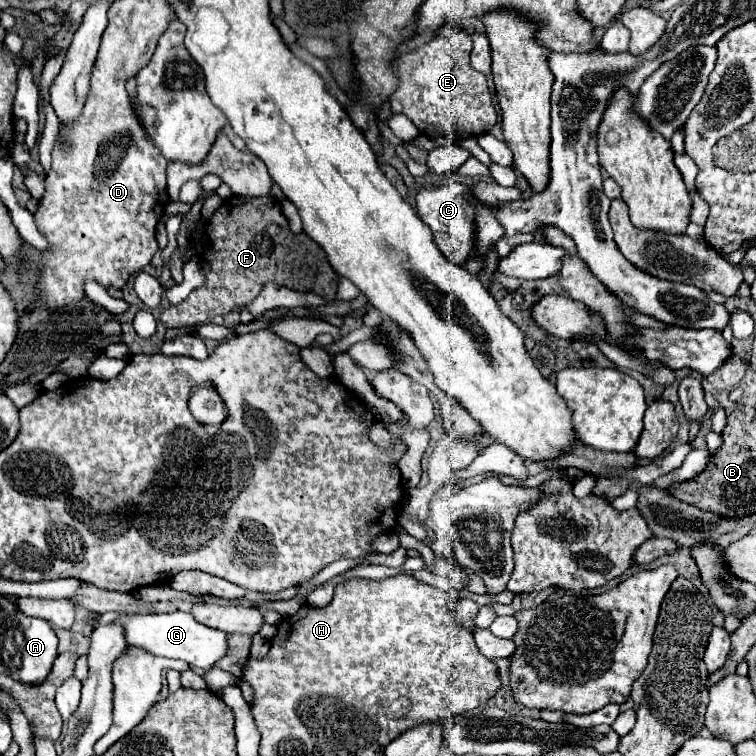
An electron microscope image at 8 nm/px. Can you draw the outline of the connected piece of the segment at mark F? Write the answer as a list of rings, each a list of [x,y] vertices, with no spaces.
[[[231,196],[229,200],[223,202],[223,206],[213,214],[211,222],[205,224],[207,230],[207,246],[203,250],[203,272],[207,276],[205,286],[193,290],[189,298],[185,298],[179,306],[173,306],[169,310],[161,310],[161,322],[167,328],[181,328],[181,326],[199,326],[205,324],[207,318],[213,316],[223,316],[229,314],[233,308],[251,304],[257,294],[261,292],[263,284],[273,280],[281,286],[293,288],[297,292],[315,292],[315,294],[325,294],[327,300],[335,298],[339,276],[331,268],[331,264],[325,258],[325,252],[315,240],[311,240],[307,234],[293,234],[289,228],[287,218],[281,212],[281,204],[273,196]]]

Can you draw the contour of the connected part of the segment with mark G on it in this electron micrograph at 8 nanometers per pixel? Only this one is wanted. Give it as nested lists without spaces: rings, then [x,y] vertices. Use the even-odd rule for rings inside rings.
[[[189,612],[147,614],[147,616],[121,614],[115,622],[123,624],[129,646],[135,644],[139,648],[147,648],[147,652],[153,652],[155,656],[179,658],[179,660],[185,660],[189,666],[207,670],[207,668],[213,668],[215,662],[227,654],[227,634],[199,624]]]

